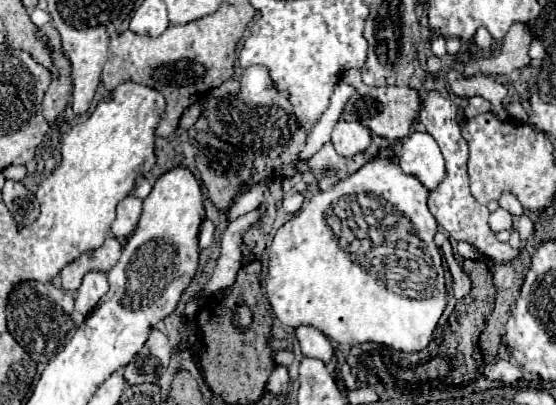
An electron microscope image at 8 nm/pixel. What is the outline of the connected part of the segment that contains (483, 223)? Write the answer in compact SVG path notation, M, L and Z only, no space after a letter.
M431 90L427 94L427 98L421 104L421 112L419 118L425 120L427 132L431 136L435 136L435 142L439 144L445 164L447 164L447 176L445 180L429 192L429 210L435 216L437 224L453 238L453 240L465 240L469 244L473 244L481 254L489 256L495 262L503 262L503 260L513 260L519 256L519 250L511 248L509 244L503 244L495 238L495 234L489 230L487 226L487 218L489 218L489 210L487 206L479 204L471 192L469 192L469 176L467 176L467 142L461 136L459 124L455 120L457 116L457 104L451 98L441 96L441 92Z

